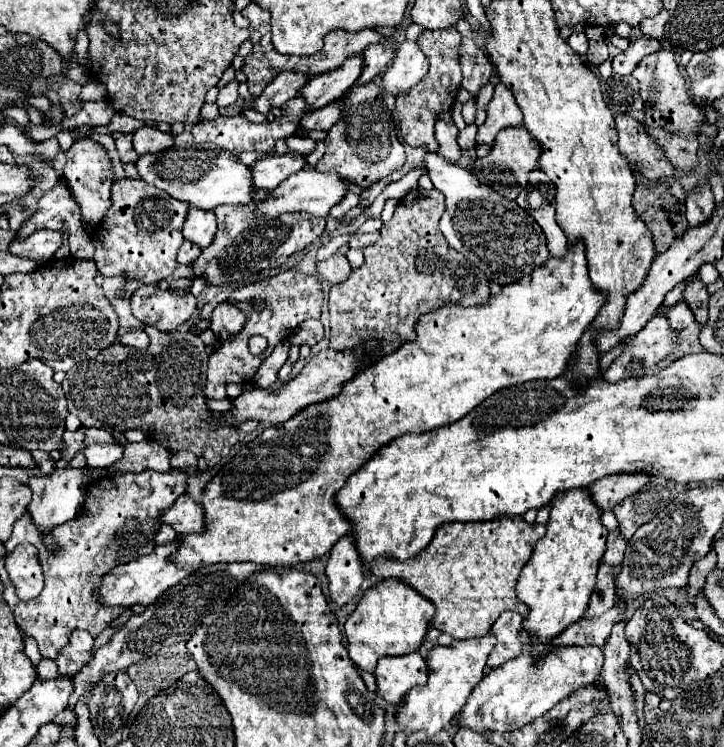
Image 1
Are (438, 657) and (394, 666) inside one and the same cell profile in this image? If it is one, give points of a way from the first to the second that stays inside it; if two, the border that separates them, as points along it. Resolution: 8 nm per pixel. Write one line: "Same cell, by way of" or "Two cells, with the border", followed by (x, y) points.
Two cells, with the border (398, 706), (398, 704), (404, 701), (405, 695), (411, 689), (427, 683), (428, 675), (425, 658)

